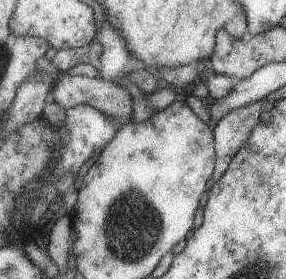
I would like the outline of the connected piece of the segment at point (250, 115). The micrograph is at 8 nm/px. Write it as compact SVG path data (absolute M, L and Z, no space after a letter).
M263 98L237 109L230 109L216 121L214 148L217 149L217 164L214 167L214 182L224 174L231 156L234 156L252 127L259 122L258 116L265 109L265 103L262 103L261 100Z

